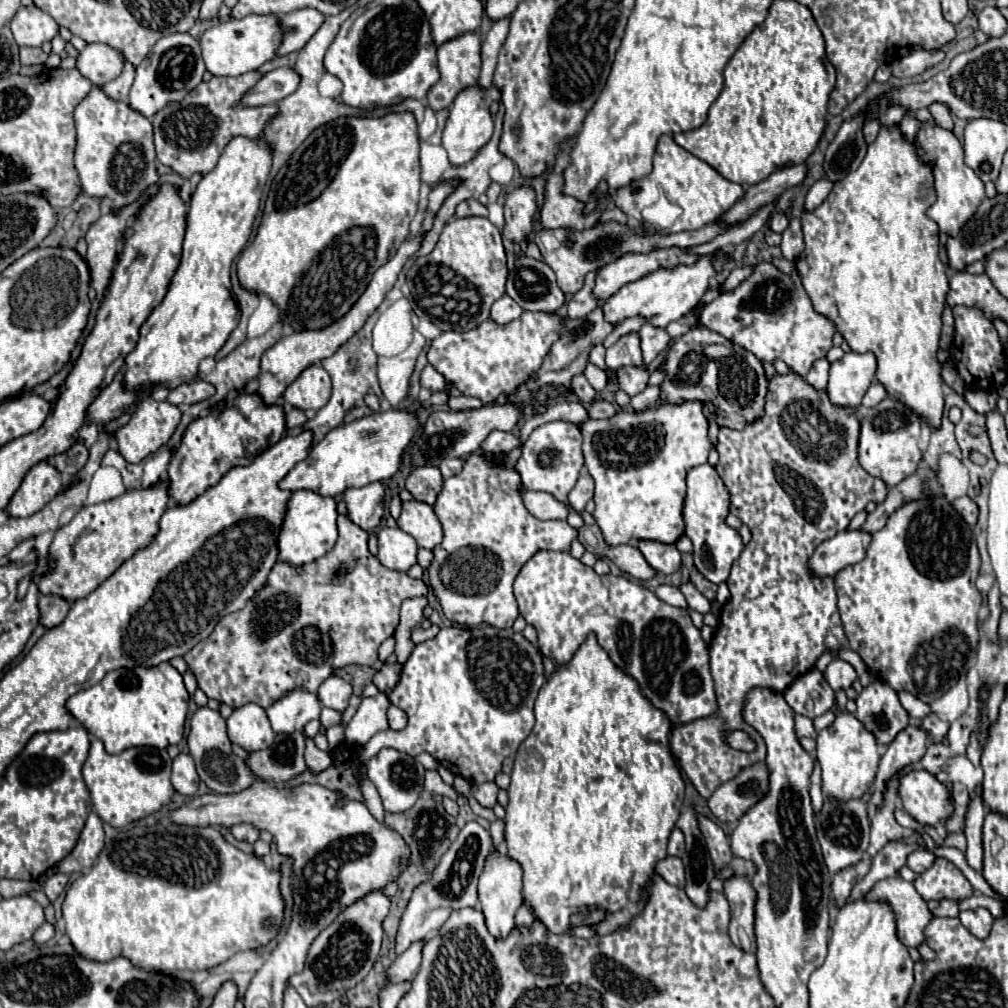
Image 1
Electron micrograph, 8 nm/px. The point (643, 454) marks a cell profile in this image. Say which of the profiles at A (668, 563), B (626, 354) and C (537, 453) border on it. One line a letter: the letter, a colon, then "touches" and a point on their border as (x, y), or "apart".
A: touches (657, 541)
B: apart
C: touches (581, 446)

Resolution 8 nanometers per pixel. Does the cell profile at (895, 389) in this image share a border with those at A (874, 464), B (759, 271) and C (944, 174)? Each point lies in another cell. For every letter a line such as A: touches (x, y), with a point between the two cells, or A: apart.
A: touches (908, 407)
B: touches (813, 304)
C: touches (933, 184)

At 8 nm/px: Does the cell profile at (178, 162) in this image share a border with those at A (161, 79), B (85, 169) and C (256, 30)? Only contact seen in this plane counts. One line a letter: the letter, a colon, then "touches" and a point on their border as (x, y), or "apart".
A: touches (177, 102)
B: touches (153, 142)
C: touches (236, 75)

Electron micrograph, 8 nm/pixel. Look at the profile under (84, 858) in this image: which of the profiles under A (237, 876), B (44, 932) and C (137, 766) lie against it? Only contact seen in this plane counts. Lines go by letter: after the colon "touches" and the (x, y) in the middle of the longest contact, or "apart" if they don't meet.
A: touches (97, 856)
B: apart
C: touches (99, 817)

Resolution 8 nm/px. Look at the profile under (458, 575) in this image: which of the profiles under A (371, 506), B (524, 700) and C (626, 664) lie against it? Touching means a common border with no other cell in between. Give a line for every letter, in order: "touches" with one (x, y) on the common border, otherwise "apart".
A: apart
B: touches (479, 624)
C: touches (521, 568)

